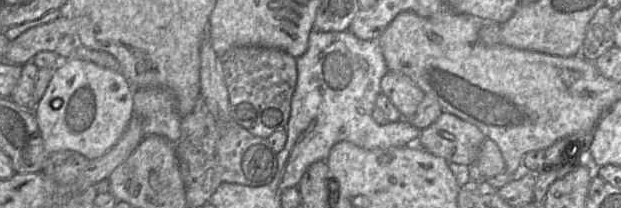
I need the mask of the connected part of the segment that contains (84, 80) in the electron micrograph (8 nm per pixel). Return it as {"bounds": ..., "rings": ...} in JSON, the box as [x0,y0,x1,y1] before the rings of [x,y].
{"bounds":[34,60,134,160],"rings":[[[62,60],[34,109],[34,115],[43,138],[44,149],[51,155],[62,150],[76,151],[88,160],[104,155],[121,138],[134,116],[134,89],[121,71],[103,68],[91,61]]]}

